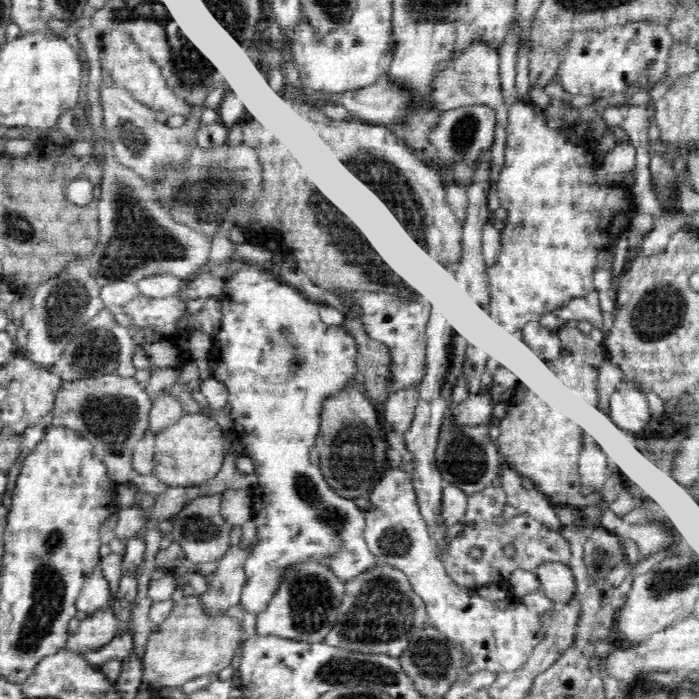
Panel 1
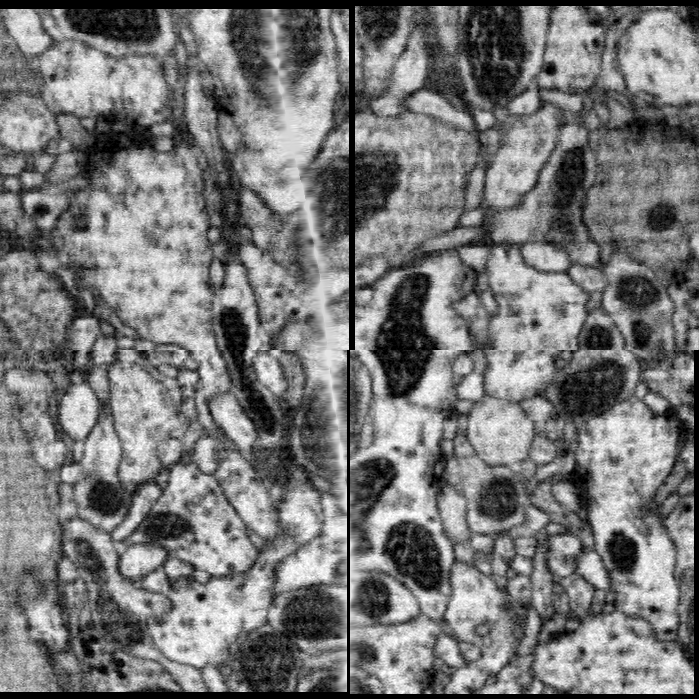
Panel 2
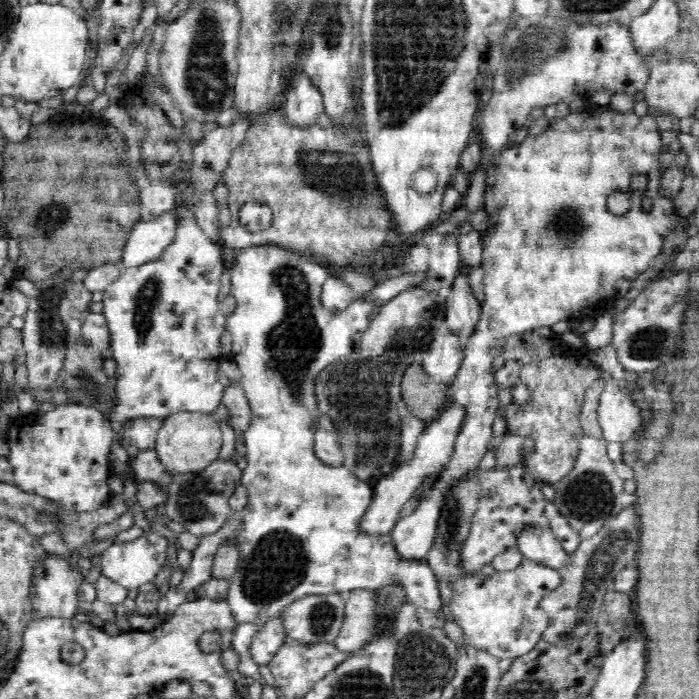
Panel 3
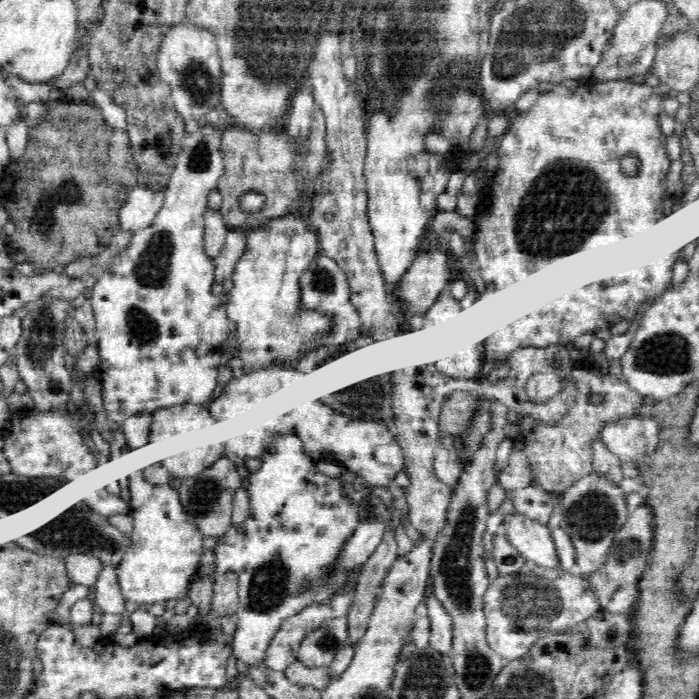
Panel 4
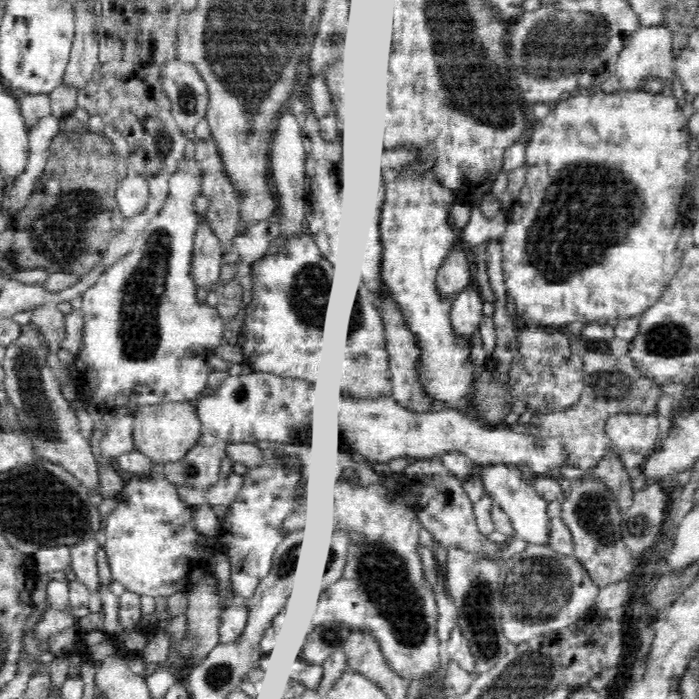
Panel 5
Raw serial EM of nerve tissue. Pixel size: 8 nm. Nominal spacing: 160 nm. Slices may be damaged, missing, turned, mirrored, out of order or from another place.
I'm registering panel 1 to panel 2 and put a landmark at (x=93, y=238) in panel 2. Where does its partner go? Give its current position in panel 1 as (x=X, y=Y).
(x=614, y=215)

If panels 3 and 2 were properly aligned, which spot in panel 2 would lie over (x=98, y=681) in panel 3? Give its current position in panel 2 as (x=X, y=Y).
(x=594, y=669)

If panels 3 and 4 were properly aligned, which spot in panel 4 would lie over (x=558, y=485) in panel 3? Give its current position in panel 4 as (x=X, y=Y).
(x=565, y=501)

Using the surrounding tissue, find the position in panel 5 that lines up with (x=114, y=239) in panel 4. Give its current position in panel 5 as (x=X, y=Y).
(x=110, y=249)

